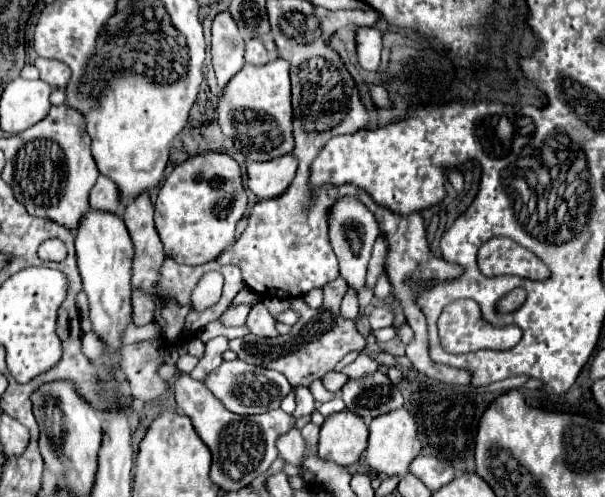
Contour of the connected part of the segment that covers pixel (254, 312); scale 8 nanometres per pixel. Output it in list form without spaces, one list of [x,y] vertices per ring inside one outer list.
[[[257,304],[257,306],[251,308],[245,324],[249,326],[249,330],[251,330],[253,334],[259,334],[259,336],[265,336],[265,338],[269,338],[269,336],[275,338],[275,336],[279,336],[277,328],[275,328],[275,320],[271,318],[269,310],[267,310],[263,304]]]

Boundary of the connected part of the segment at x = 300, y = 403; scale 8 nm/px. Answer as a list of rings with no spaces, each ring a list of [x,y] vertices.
[[[297,386],[295,388],[295,396],[297,396],[297,408],[295,408],[295,412],[291,416],[297,420],[297,418],[307,416],[307,414],[313,412],[313,402],[315,400],[313,400],[313,396],[311,396],[307,386]]]

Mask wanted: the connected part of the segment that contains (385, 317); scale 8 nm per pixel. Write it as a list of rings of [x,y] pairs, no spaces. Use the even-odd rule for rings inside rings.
[[[375,308],[369,316],[369,324],[373,330],[391,326],[393,324],[393,314],[387,308]]]

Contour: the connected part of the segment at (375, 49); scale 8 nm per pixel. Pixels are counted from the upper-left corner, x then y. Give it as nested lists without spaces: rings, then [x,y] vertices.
[[[359,28],[355,34],[357,62],[365,70],[377,70],[381,58],[381,32],[375,28]]]

